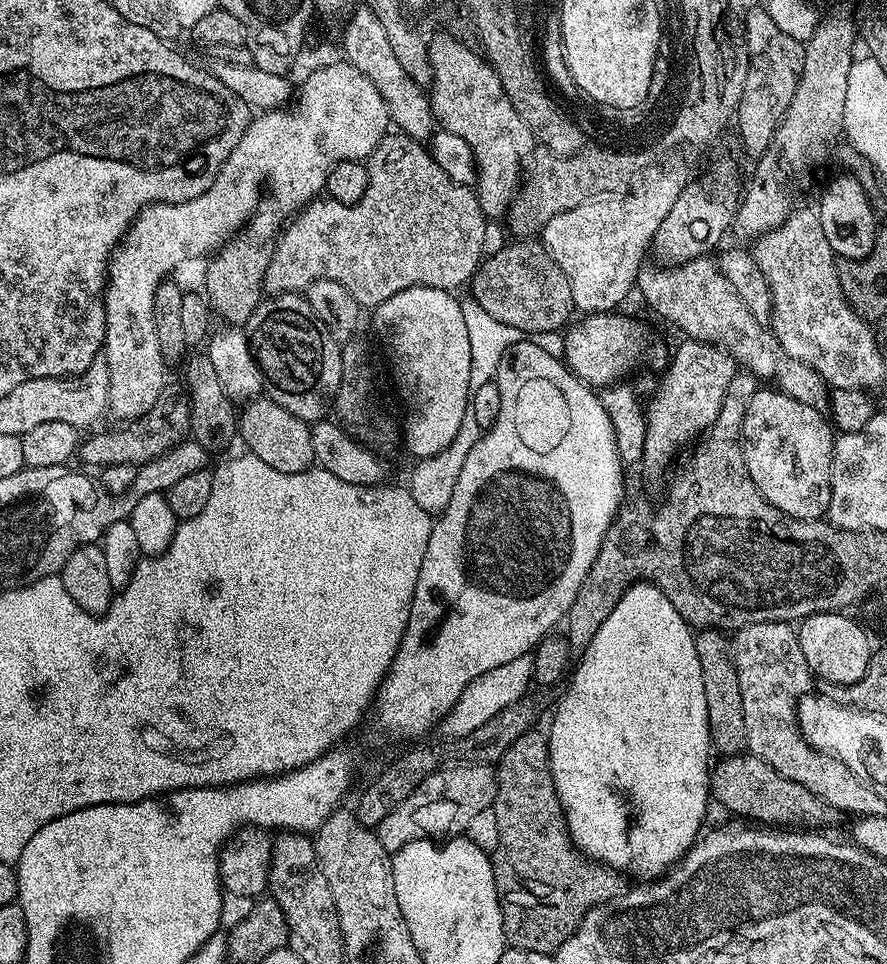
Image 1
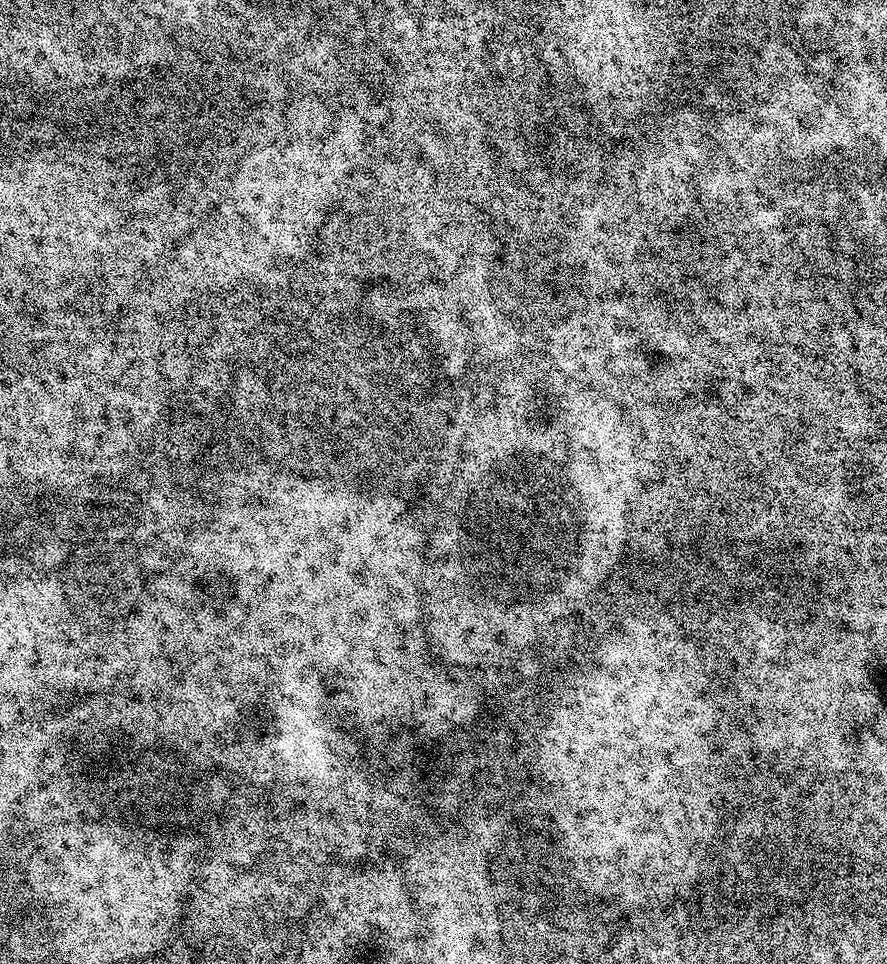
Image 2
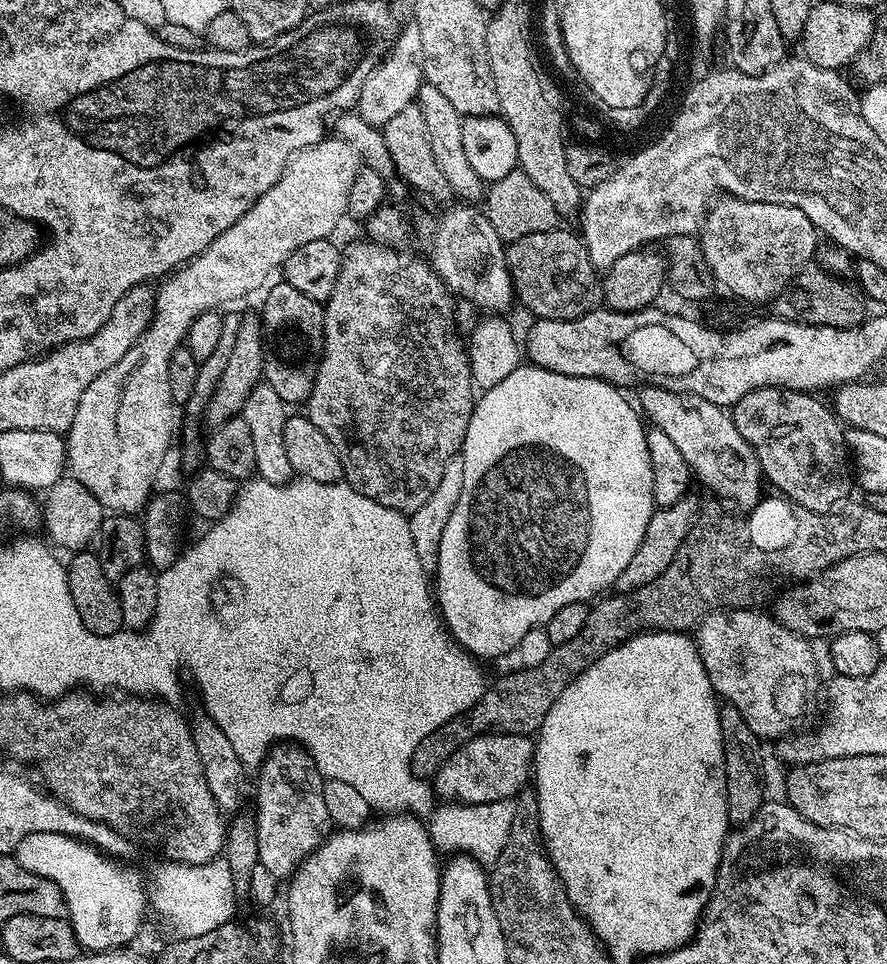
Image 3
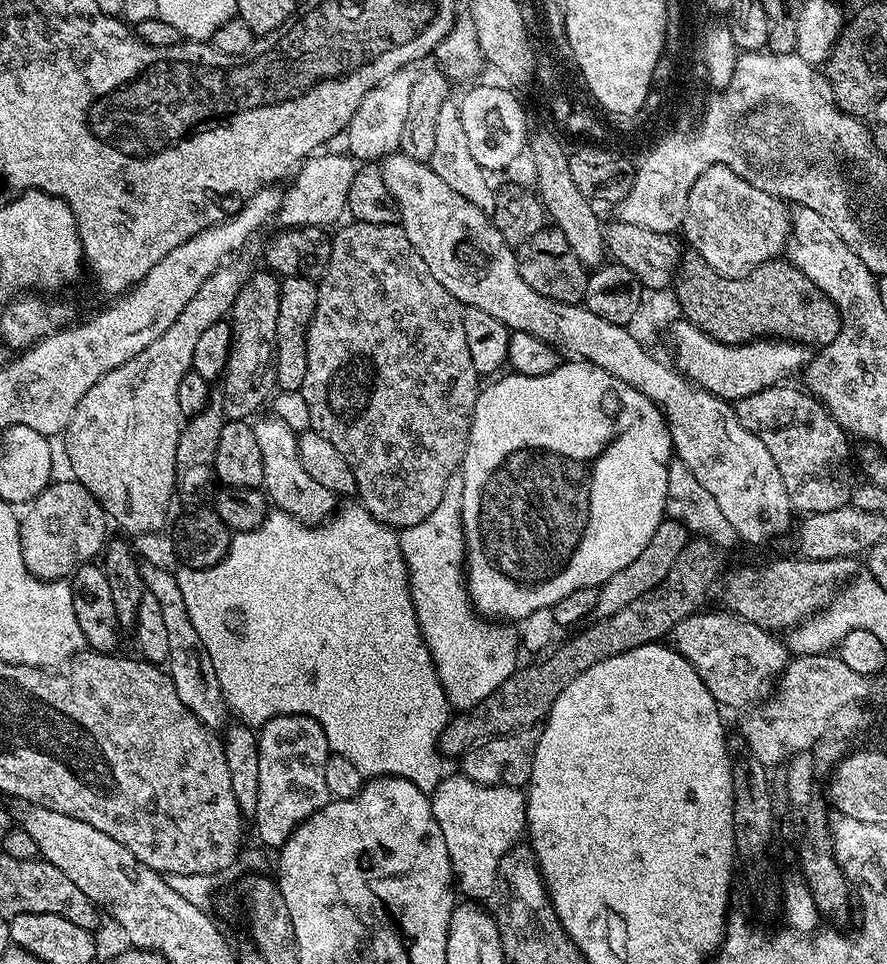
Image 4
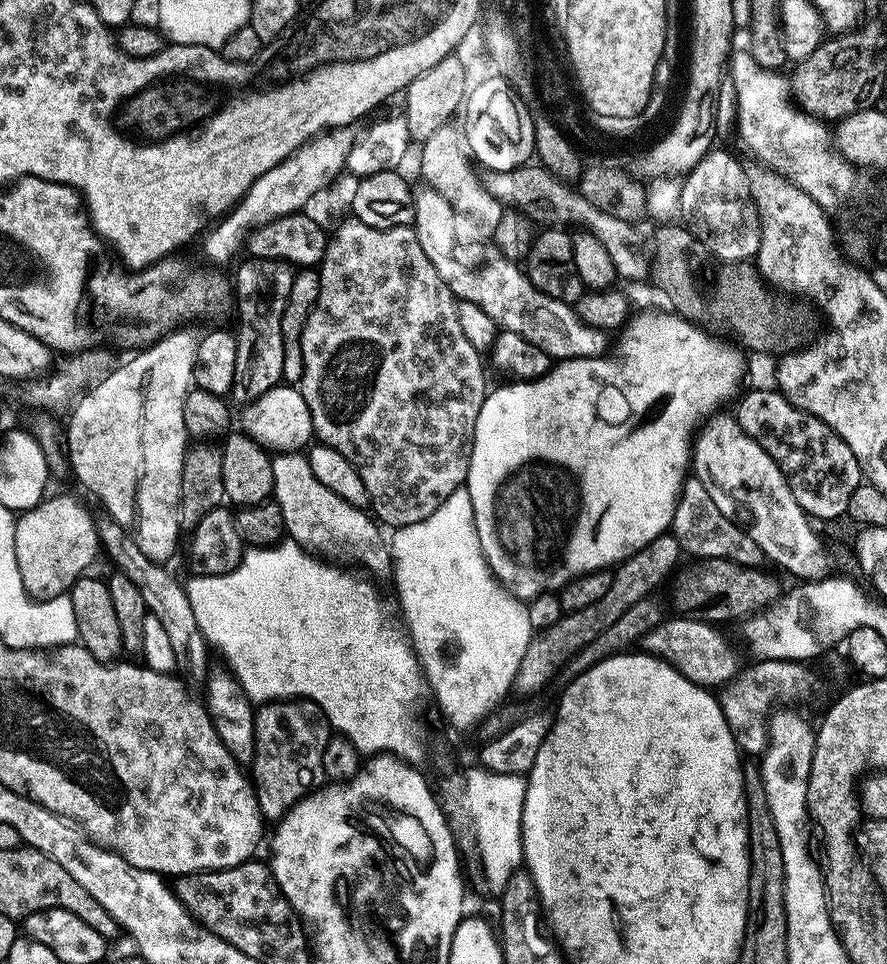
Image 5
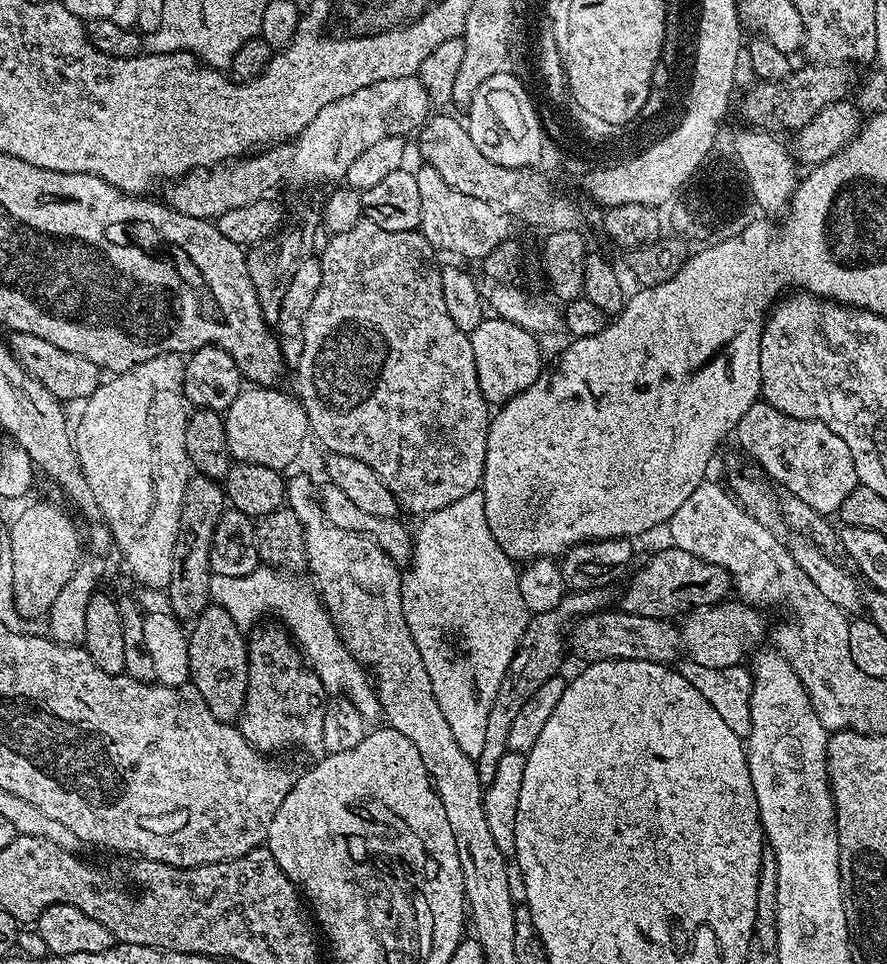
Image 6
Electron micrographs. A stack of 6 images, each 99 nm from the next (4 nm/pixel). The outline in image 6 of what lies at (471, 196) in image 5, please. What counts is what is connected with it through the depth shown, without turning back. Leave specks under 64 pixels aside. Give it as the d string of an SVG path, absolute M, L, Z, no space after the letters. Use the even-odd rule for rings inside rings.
M420 166L415 169L415 173L418 194L422 201L422 222L419 231L423 232L433 248L441 253L453 252L456 256L465 256L468 260L480 262L499 243L509 239L510 218L502 209L495 208L490 202L470 198L470 194L458 194L453 188L446 186L446 182L442 182L438 170Z

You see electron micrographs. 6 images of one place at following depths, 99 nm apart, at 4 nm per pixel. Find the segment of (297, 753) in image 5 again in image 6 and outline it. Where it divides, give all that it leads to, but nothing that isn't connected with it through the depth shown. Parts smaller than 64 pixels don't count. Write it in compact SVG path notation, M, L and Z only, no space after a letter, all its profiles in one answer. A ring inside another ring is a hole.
M268 624L265 628L257 627L251 633L248 640L248 685L246 686L246 702L244 708L240 712L238 727L240 733L246 738L246 742L251 748L257 748L260 752L265 754L280 754L276 752L284 752L287 748L301 748L304 752L320 752L323 749L324 743L322 742L322 722L325 721L326 708L329 701L326 699L326 693L322 682L316 677L316 673L312 671L311 667L306 666L306 661L297 645L294 643L291 635L283 627Z

